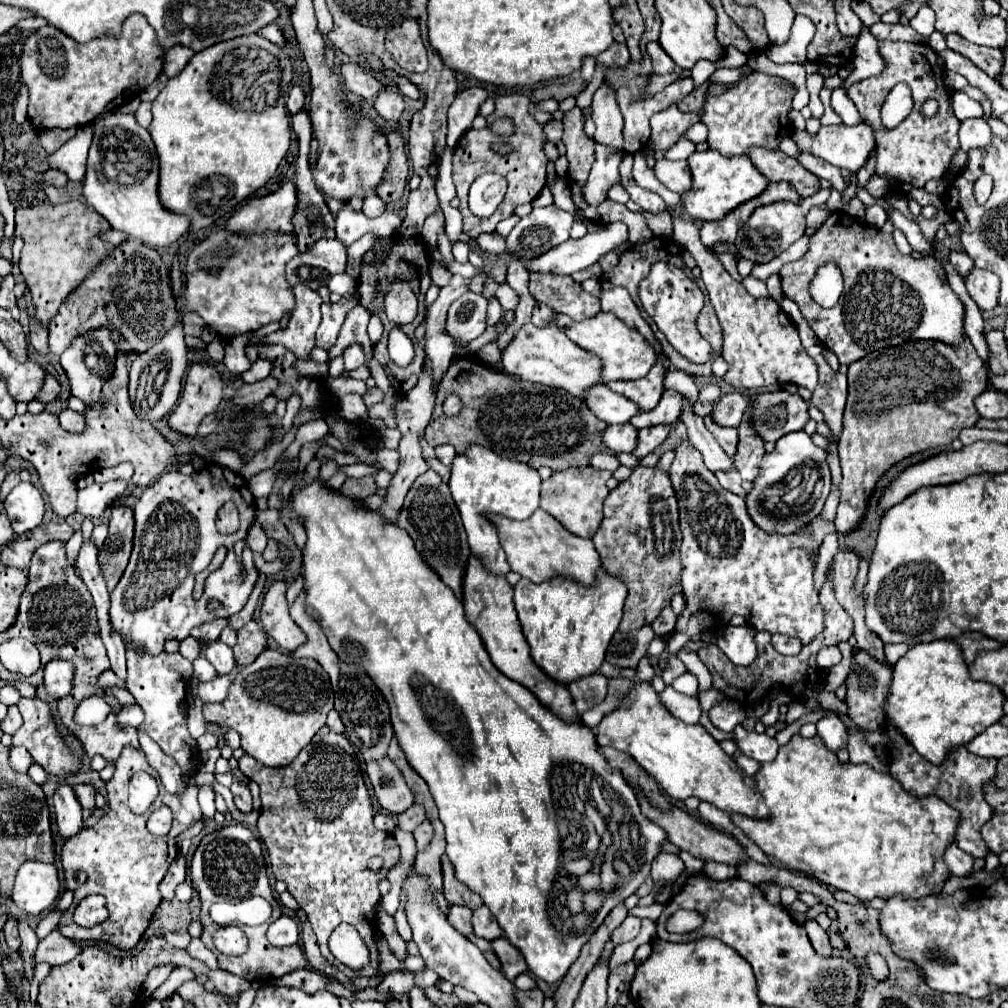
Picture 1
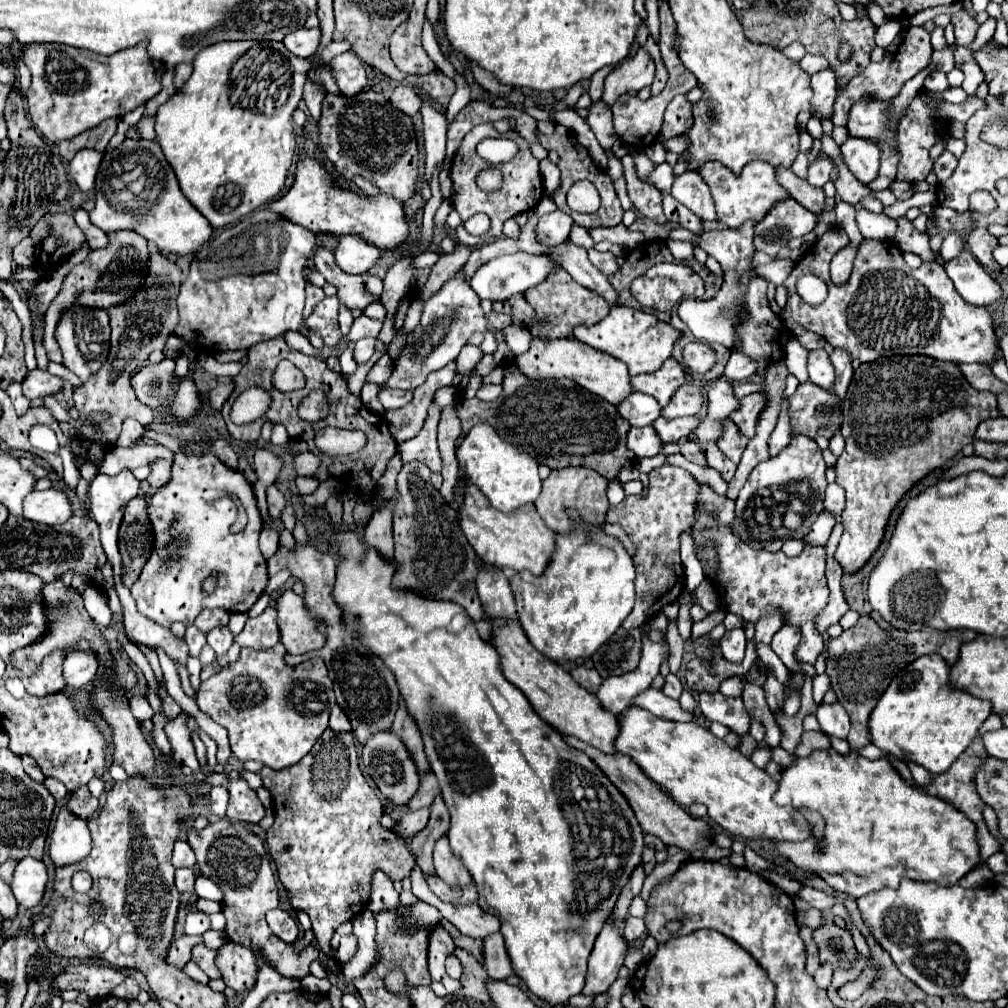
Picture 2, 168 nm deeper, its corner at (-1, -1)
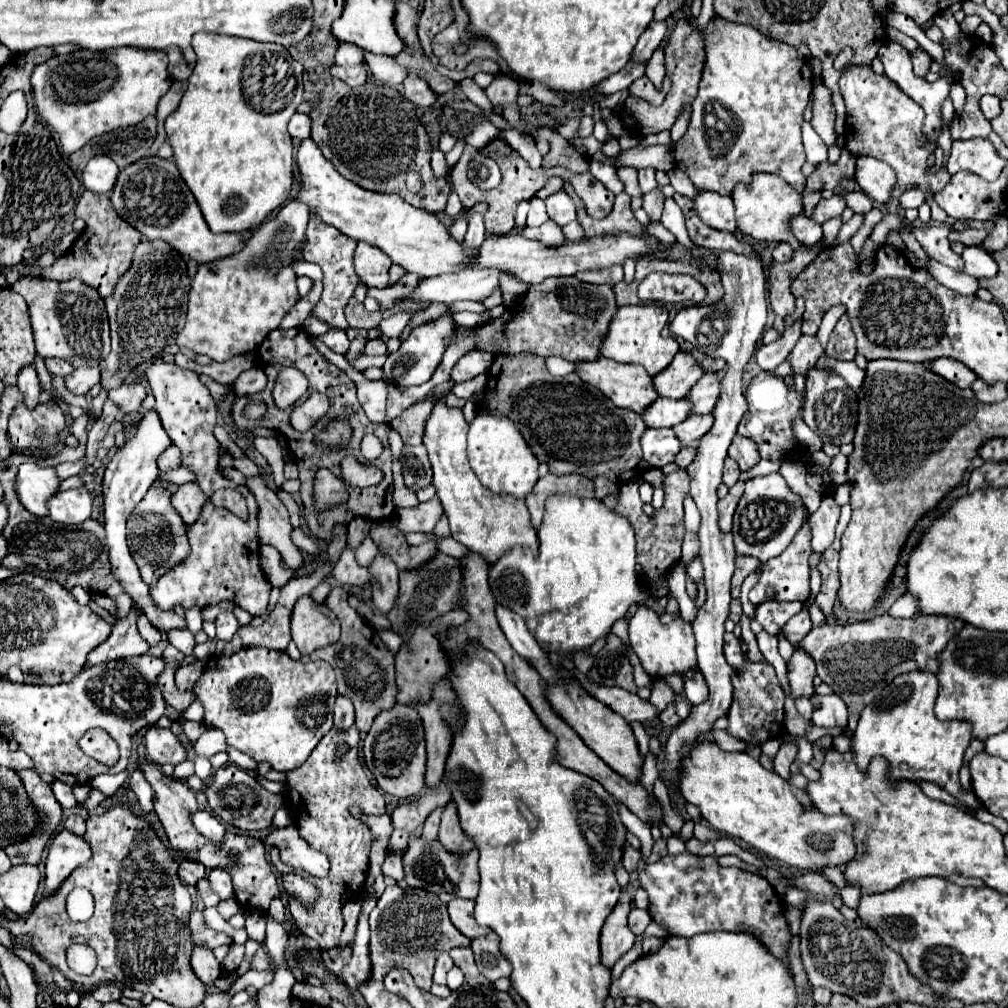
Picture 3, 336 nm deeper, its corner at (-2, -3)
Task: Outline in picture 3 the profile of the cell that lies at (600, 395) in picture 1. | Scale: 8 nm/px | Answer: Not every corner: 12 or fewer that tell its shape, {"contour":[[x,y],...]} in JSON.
{"contour":[[657,398],[641,418],[647,428],[673,426],[691,414],[685,398]]}

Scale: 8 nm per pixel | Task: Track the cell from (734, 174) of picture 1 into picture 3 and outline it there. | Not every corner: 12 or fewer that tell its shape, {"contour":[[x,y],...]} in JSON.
{"contour":[[755,172],[731,192],[737,230],[757,242],[799,242],[787,230],[801,194]]}

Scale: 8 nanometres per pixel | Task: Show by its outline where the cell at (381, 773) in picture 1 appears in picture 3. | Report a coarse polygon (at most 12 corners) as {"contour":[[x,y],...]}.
{"contour":[[417,710],[381,712],[363,758],[385,794],[425,786],[425,734]]}

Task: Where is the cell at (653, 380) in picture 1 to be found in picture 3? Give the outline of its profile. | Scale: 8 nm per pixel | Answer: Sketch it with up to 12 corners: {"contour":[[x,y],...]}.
{"contour":[[687,352],[653,376],[665,398],[685,398],[703,370]]}

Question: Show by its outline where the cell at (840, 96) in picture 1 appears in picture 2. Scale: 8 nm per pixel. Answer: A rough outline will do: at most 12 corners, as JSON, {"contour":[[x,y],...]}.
{"contour":[[862,96],[850,110],[852,138],[870,138],[880,150],[880,174],[870,190],[896,180],[898,122],[890,100]]}

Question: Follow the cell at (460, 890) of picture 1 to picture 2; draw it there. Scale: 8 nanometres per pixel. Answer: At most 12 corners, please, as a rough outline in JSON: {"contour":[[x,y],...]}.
{"contour":[[448,836],[434,846],[436,874],[450,886],[472,882],[452,852]]}

